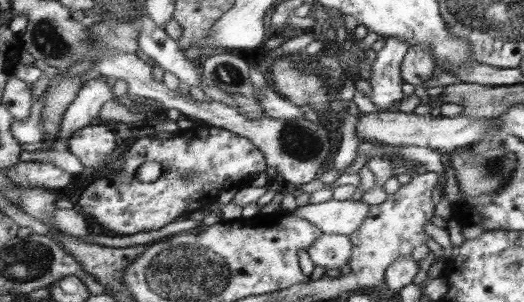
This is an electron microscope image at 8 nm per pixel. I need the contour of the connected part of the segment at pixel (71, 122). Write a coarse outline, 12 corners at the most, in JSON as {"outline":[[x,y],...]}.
{"outline":[[111,79],[81,87],[63,116],[54,149],[67,149],[71,134],[98,120],[114,97]]}

